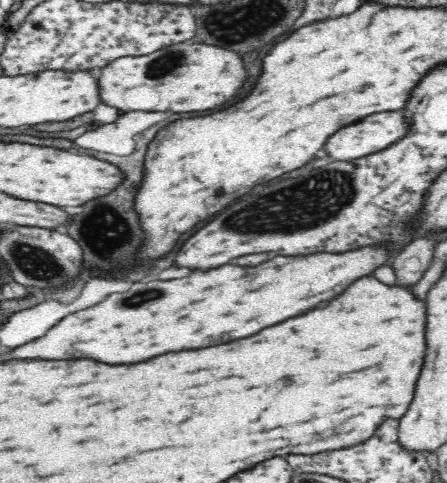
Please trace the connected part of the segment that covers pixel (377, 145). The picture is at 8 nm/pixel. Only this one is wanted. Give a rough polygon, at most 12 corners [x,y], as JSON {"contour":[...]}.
{"contour":[[378,112],[330,138],[336,162],[360,160],[404,138],[402,112]]}

